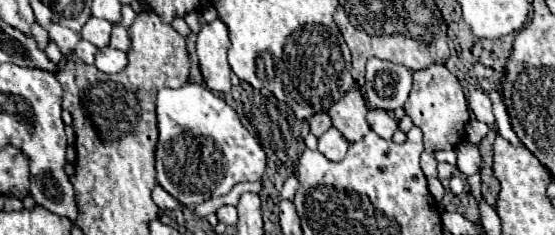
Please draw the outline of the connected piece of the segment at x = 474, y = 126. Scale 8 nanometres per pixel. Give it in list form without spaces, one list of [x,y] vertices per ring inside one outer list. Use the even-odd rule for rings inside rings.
[[[471,119],[471,121],[467,123],[465,131],[467,131],[467,139],[469,139],[471,143],[479,145],[479,143],[481,143],[481,139],[491,131],[491,127],[489,127],[489,125],[485,125],[485,123],[481,123],[481,121],[477,121],[477,119]]]

